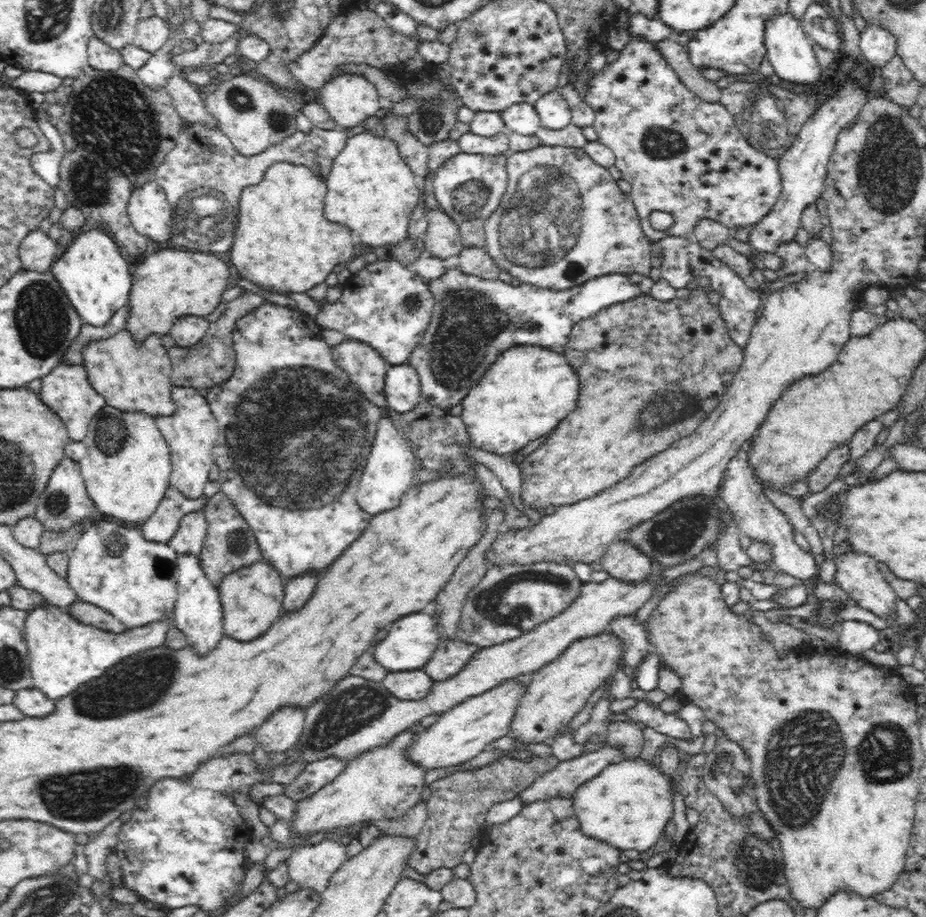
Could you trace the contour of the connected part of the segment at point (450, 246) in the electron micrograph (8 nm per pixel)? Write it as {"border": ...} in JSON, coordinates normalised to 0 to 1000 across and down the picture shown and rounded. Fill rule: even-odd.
{"border":[[[463,228],[460,231],[462,248],[456,260],[458,269],[468,280],[483,282],[494,279],[503,269],[499,263],[495,244],[477,228]]]}

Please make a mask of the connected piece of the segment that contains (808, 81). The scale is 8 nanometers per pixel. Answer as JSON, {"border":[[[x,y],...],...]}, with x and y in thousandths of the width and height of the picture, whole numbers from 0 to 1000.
{"border":[[[851,11],[834,16],[827,24],[825,39],[828,52],[827,61],[843,86],[851,87],[851,91],[868,92],[868,94],[877,96],[884,91],[889,74],[879,60],[878,46],[867,33],[866,25],[860,21],[857,14]]]}

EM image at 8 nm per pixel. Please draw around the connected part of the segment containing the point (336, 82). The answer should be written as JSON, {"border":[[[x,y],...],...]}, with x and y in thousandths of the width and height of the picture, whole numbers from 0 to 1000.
{"border":[[[365,81],[346,97],[347,115],[369,141],[382,140],[398,126],[408,124],[415,111],[395,84]]]}

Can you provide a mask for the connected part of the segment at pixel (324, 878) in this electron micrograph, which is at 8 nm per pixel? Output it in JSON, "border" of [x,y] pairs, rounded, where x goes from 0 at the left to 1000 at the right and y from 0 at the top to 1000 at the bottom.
{"border":[[[344,914],[315,929],[310,941],[312,956],[325,968],[348,976],[355,960],[375,938],[375,923]]]}

